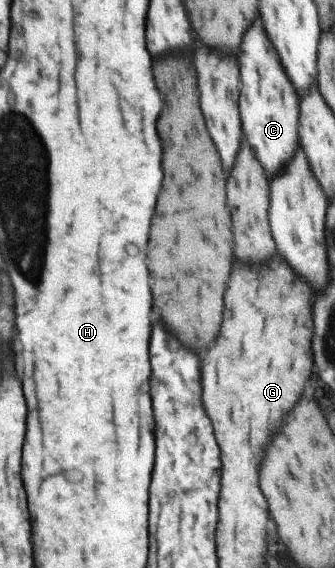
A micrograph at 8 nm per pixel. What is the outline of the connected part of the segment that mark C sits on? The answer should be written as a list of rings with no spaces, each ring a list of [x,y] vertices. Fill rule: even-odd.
[[[256,17],[254,25],[246,31],[246,37],[242,37],[242,49],[236,53],[240,61],[240,116],[244,139],[251,145],[255,158],[266,169],[268,181],[296,152],[297,117],[300,115],[300,101],[296,101],[294,85],[270,43],[265,31],[262,31],[260,17]]]

